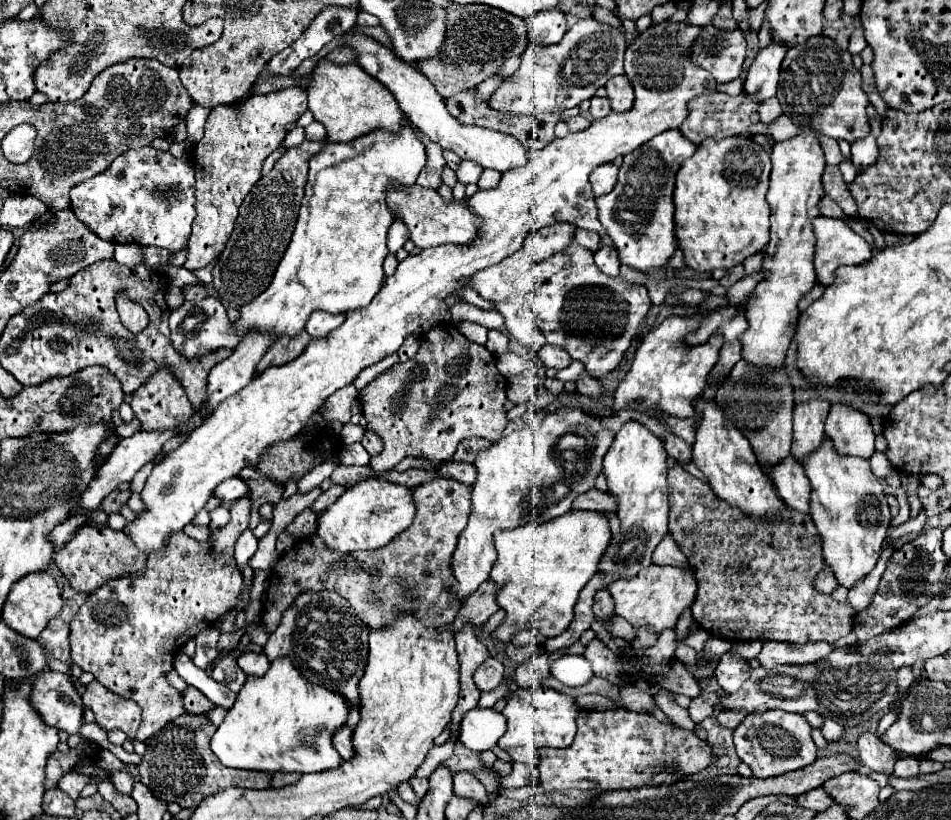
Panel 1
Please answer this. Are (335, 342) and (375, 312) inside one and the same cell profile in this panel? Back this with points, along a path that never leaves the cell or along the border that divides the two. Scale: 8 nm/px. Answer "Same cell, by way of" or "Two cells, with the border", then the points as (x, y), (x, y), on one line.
Same cell, by way of (370, 330)

